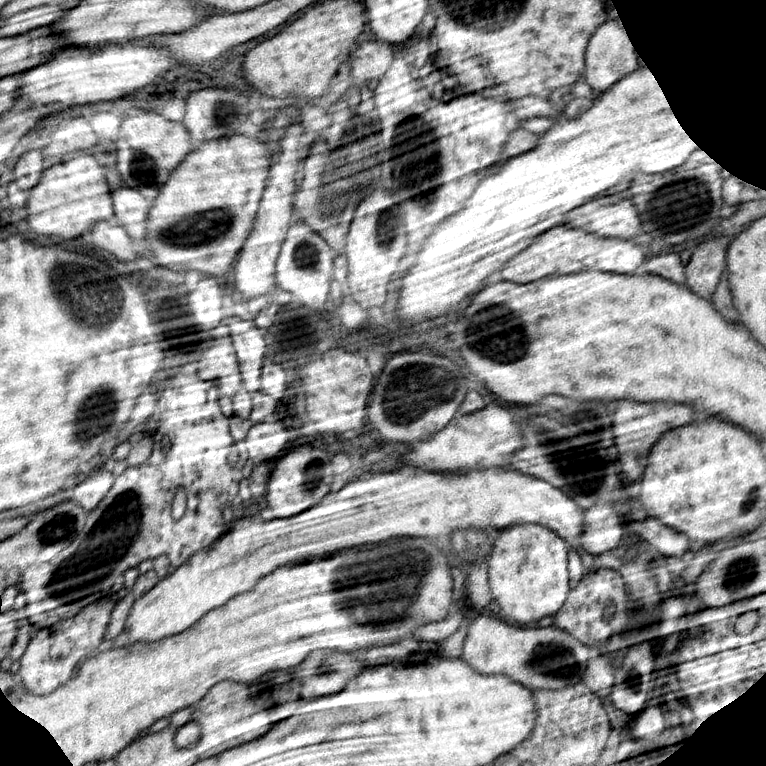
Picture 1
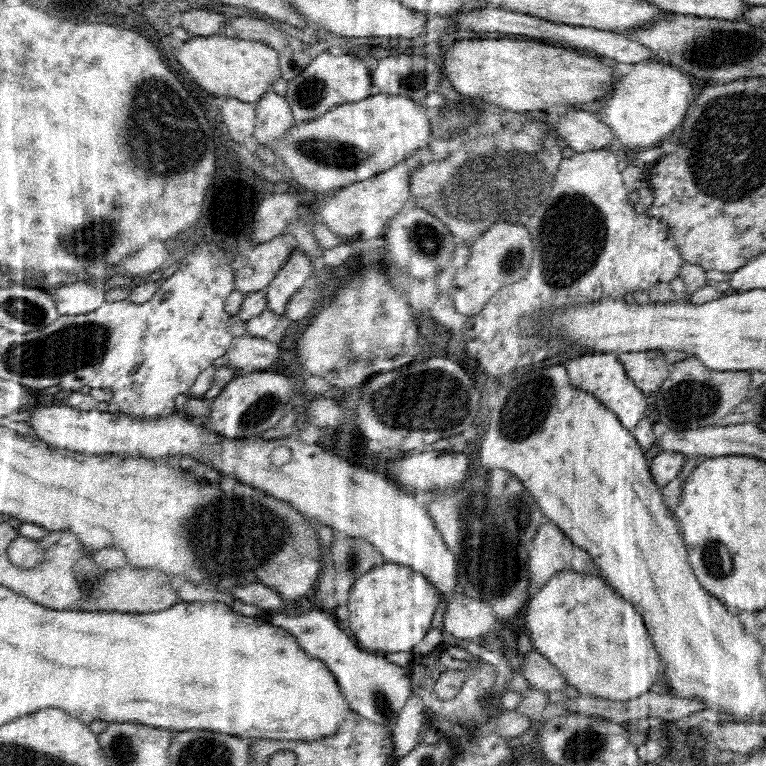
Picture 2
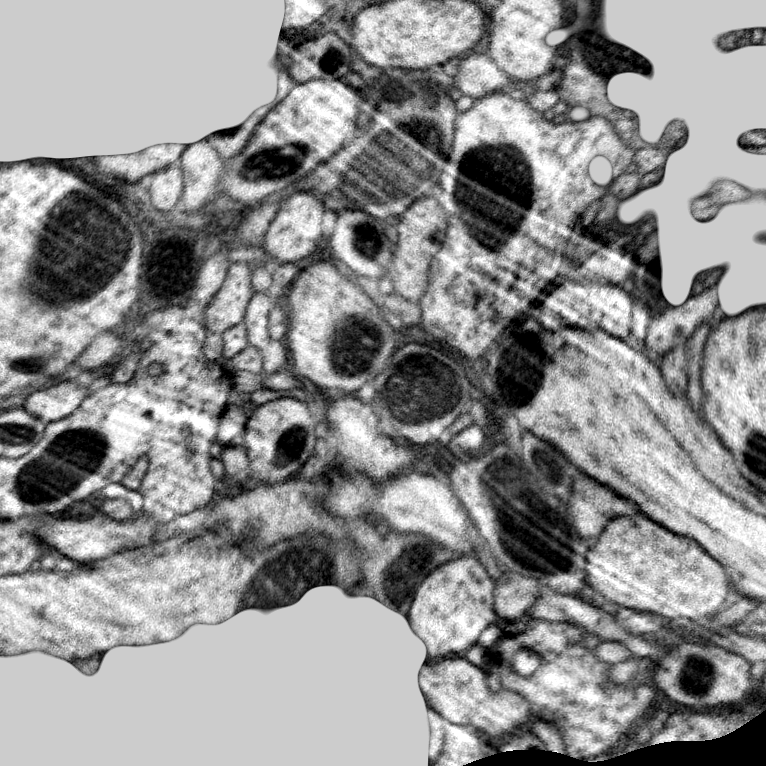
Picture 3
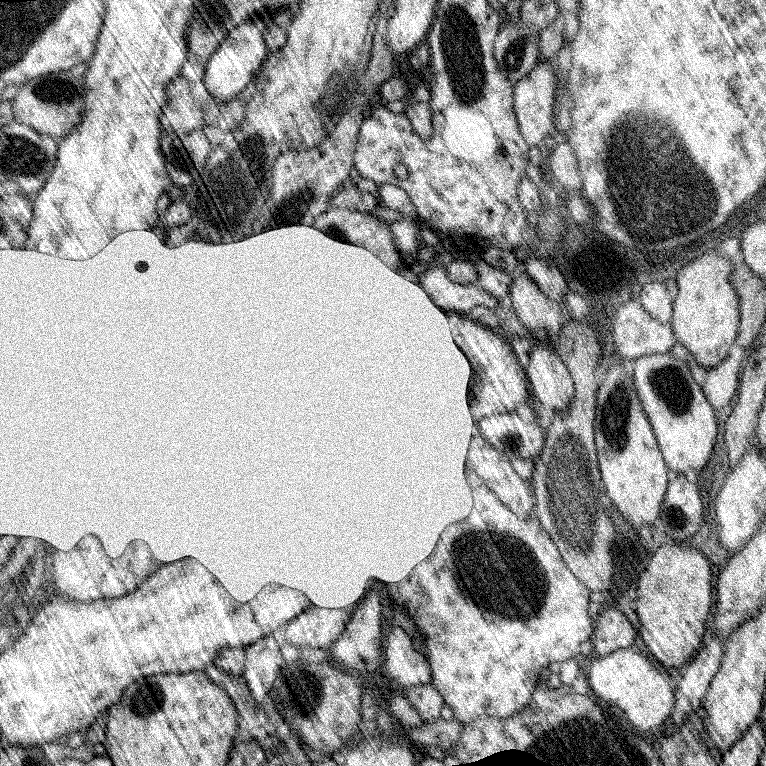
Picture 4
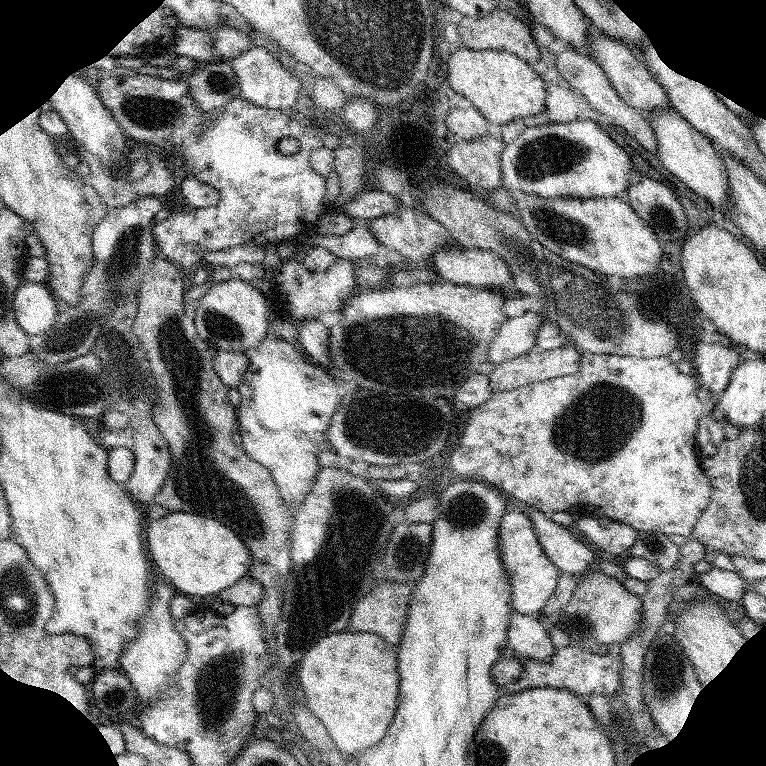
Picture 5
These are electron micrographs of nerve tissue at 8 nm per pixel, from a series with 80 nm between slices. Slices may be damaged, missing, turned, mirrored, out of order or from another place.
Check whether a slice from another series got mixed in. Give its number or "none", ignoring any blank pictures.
none

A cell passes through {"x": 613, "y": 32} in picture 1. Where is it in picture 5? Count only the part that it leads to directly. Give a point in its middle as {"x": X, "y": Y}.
{"x": 724, "y": 585}

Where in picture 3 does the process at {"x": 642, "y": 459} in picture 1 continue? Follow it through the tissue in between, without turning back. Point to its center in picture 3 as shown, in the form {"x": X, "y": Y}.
{"x": 590, "y": 504}

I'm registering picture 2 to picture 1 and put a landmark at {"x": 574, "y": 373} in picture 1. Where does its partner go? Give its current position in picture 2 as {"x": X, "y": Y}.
{"x": 538, "y": 477}

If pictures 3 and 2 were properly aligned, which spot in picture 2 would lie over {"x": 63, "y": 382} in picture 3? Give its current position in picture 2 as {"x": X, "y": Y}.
{"x": 97, "y": 273}

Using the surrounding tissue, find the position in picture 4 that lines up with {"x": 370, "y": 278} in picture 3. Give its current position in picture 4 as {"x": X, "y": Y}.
{"x": 489, "y": 420}

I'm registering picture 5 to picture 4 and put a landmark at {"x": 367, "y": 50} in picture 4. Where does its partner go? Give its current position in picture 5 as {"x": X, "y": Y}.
{"x": 103, "y": 202}

